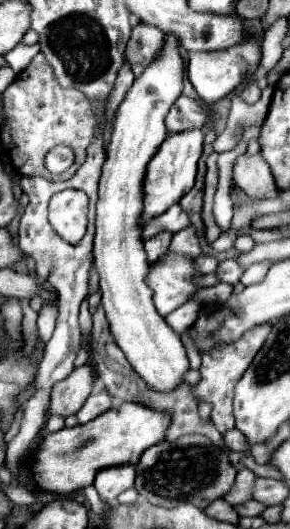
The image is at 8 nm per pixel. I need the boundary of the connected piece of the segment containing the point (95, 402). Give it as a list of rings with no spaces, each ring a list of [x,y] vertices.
[[[101,391],[99,395],[89,395],[89,399],[85,401],[83,409],[77,413],[77,419],[79,419],[79,423],[89,423],[95,417],[103,415],[107,409],[113,409],[113,403],[111,403],[109,393]]]

